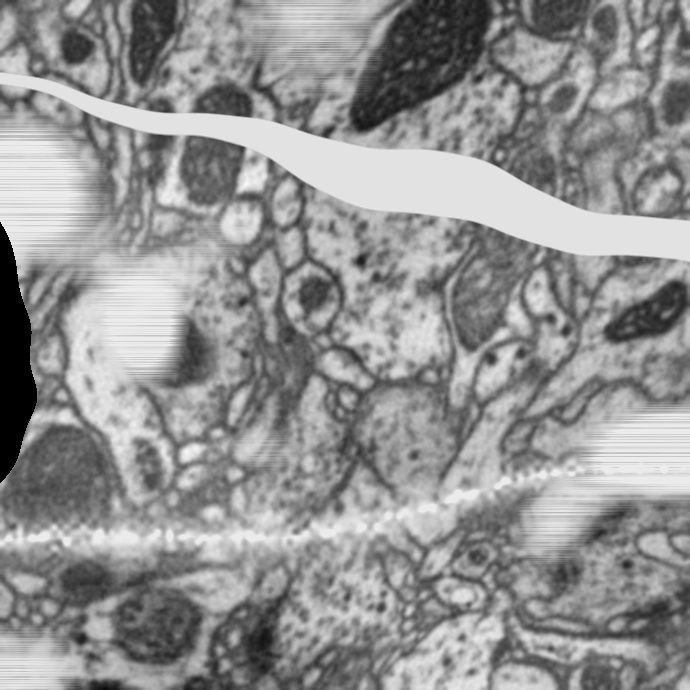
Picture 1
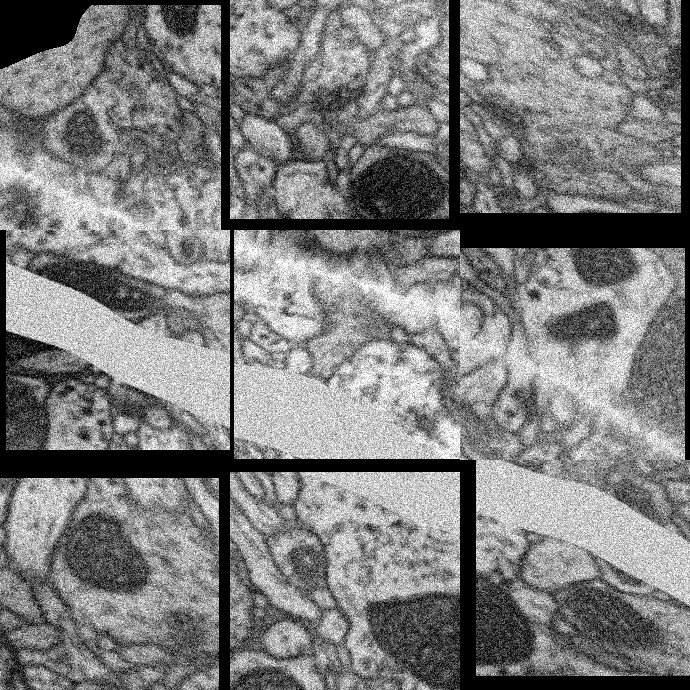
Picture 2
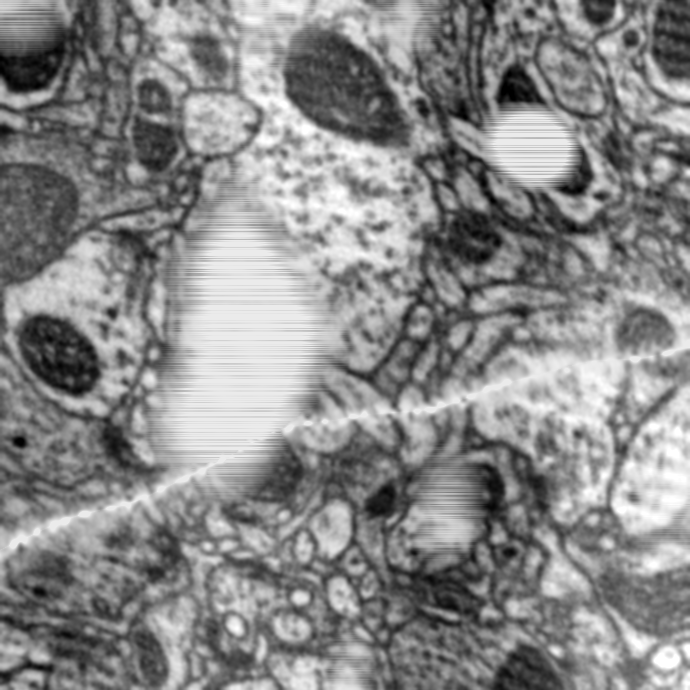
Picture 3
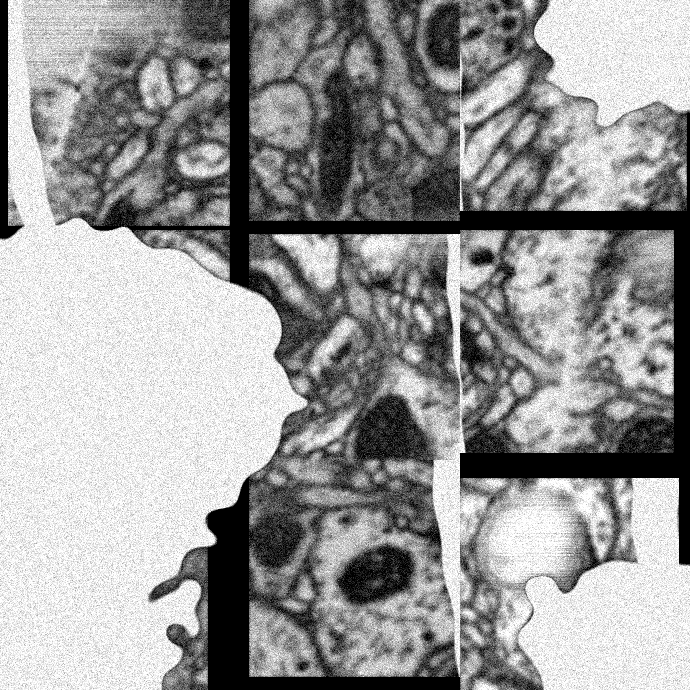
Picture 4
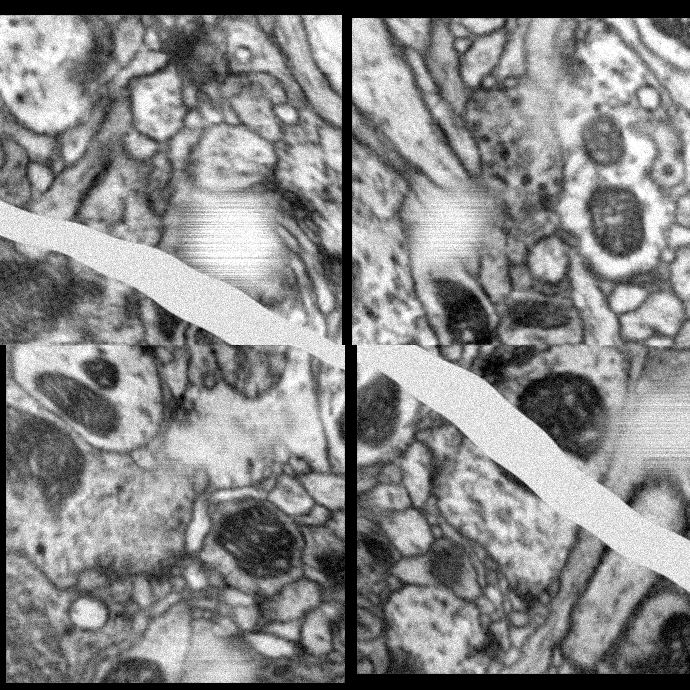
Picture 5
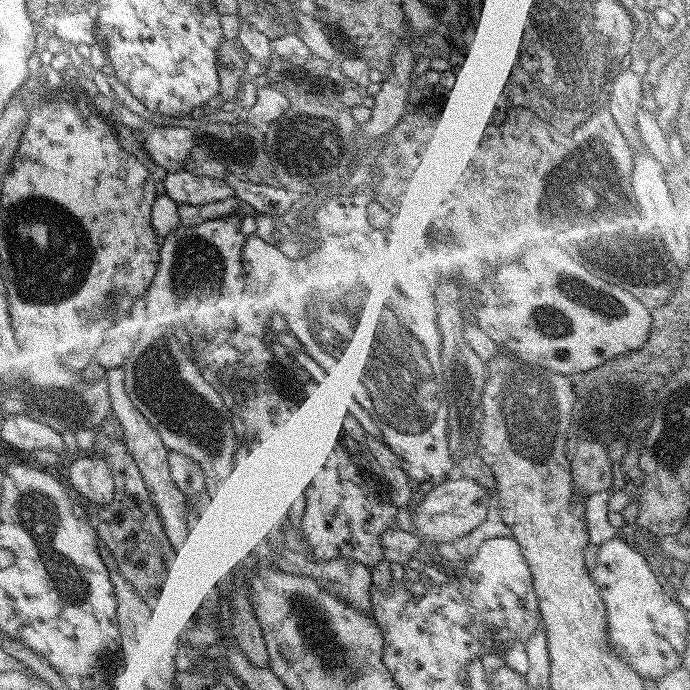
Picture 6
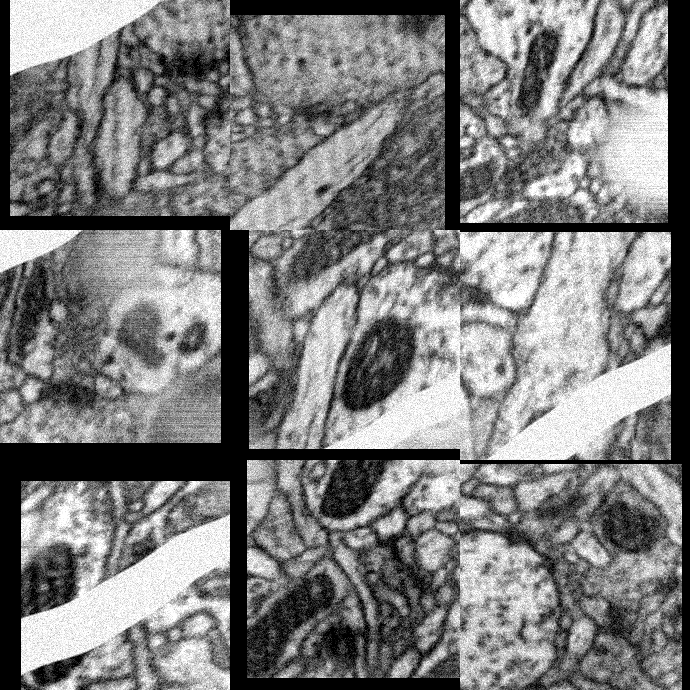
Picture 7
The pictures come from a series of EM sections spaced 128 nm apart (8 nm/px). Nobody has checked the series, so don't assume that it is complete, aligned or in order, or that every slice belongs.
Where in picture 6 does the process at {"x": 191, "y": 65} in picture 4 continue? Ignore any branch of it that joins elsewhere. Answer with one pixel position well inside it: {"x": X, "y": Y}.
{"x": 270, "y": 102}

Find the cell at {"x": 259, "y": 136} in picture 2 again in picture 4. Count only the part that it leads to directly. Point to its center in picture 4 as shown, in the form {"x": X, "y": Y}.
{"x": 135, "y": 149}

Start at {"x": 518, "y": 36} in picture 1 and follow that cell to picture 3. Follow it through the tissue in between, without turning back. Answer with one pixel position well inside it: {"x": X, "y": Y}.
{"x": 217, "y": 123}

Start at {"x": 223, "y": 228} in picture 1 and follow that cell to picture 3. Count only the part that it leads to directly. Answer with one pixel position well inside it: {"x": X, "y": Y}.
{"x": 515, "y": 201}

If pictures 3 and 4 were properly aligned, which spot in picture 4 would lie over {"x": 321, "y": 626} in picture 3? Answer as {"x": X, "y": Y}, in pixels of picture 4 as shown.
{"x": 167, "y": 160}

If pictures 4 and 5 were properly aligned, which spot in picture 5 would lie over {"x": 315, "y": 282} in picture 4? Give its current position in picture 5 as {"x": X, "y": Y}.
{"x": 606, "y": 615}

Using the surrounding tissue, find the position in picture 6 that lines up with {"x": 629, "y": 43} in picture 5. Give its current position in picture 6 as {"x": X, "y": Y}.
{"x": 65, "y": 675}

